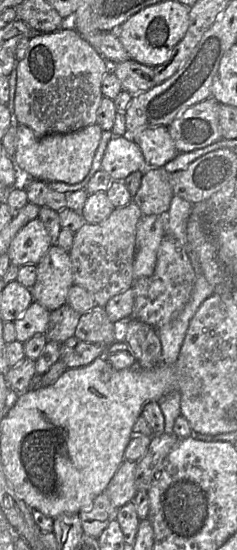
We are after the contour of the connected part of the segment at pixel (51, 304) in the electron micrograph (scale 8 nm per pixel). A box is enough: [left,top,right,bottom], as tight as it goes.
[30,244,72,312]

